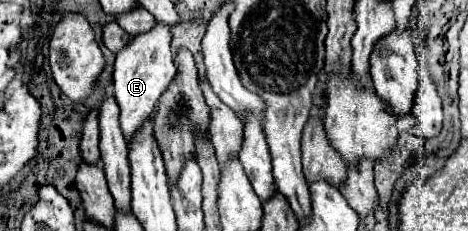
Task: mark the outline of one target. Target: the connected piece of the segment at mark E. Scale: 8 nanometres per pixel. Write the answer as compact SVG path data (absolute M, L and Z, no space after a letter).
M156 23L150 31L132 35L128 45L124 45L116 53L114 97L120 105L120 125L126 141L130 141L132 133L148 119L148 115L156 107L156 101L160 99L160 93L164 93L164 89L168 87L168 81L172 81L172 77L176 75L170 43L172 43L172 33L168 25Z

